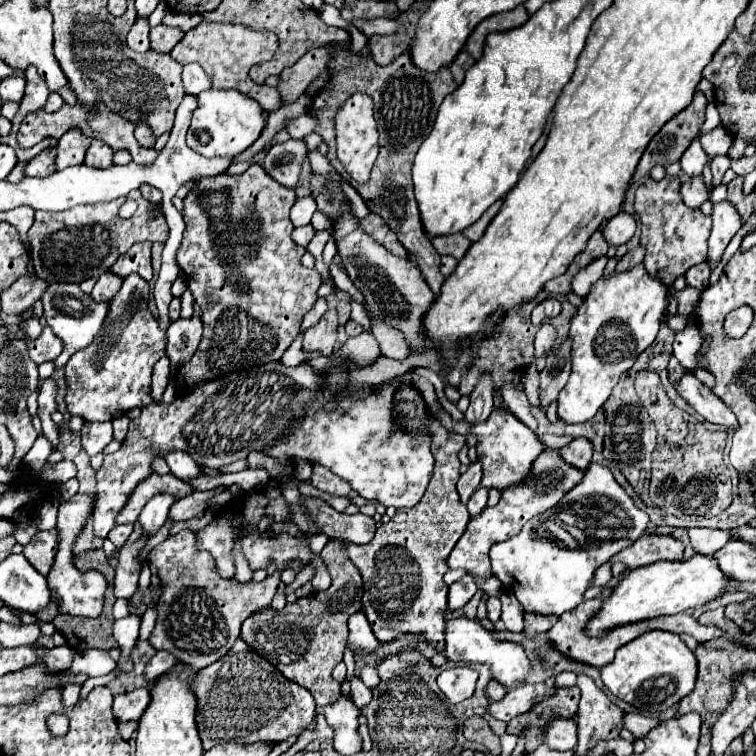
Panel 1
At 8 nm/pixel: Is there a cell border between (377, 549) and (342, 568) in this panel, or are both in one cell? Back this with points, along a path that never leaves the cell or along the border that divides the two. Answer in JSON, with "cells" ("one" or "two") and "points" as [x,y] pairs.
{"cells":"two","points":[[345,541],[344,546],[347,548],[348,556],[359,568],[362,575],[364,591],[362,611]]}

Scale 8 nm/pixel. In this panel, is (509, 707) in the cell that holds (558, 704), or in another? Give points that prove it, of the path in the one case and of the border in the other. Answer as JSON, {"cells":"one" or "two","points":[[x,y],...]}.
{"cells":"two","points":[[507,724],[515,717],[528,713],[540,702],[555,695],[556,688]]}

